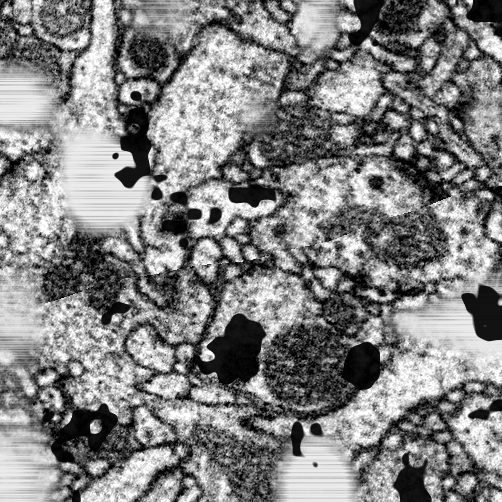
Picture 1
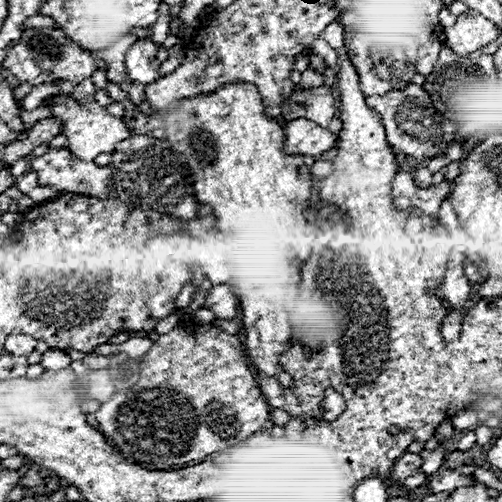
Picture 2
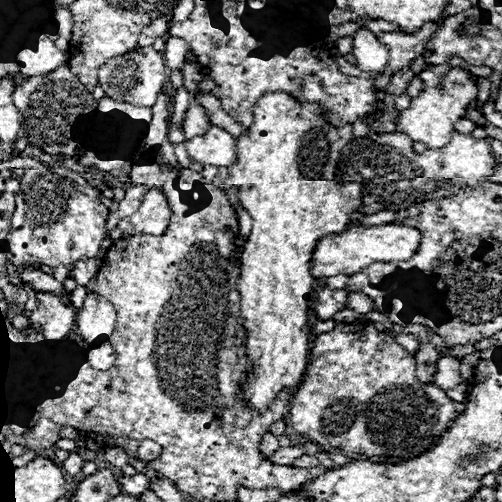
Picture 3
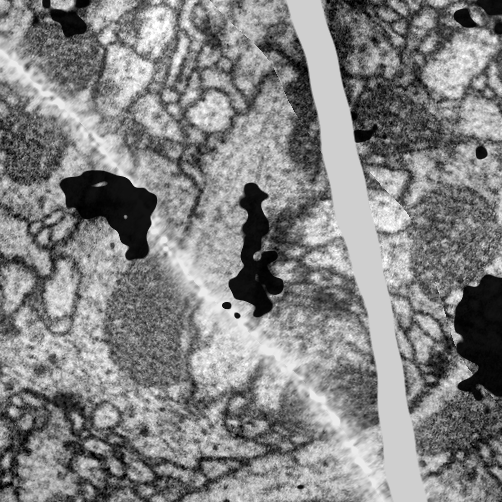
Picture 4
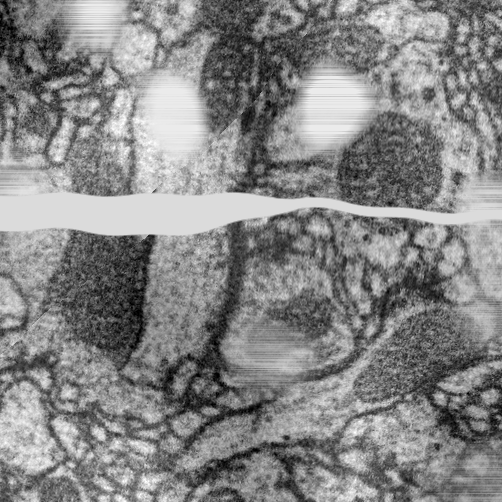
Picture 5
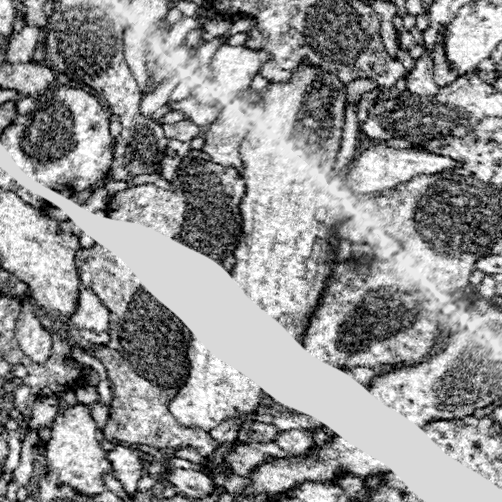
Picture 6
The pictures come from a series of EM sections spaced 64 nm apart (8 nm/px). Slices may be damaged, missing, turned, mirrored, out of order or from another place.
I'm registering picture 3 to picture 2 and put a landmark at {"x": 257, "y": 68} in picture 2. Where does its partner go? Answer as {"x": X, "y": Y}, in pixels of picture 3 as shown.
{"x": 254, "y": 73}

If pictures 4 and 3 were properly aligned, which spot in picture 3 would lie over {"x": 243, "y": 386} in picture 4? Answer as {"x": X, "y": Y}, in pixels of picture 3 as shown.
{"x": 285, "y": 409}

